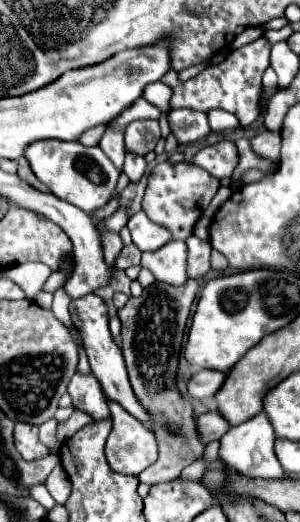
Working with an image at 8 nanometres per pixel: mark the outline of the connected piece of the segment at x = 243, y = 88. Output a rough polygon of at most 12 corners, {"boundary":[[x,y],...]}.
{"boundary":[[266,37],[180,81],[170,109],[224,109],[242,127],[260,115]]}

